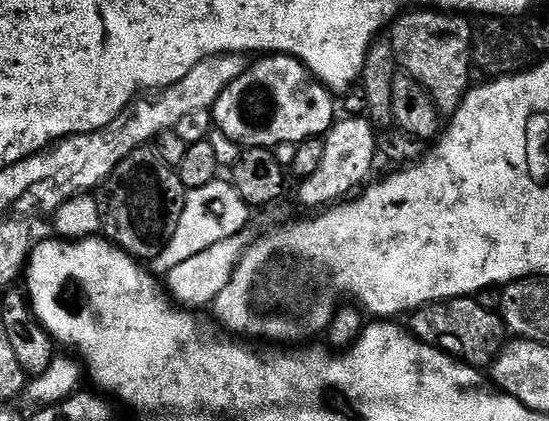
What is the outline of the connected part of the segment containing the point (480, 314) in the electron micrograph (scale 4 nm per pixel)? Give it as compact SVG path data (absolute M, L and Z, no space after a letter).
M474 297L429 303L426 307L419 307L409 319L408 330L411 335L440 349L445 355L451 355L453 359L461 359L469 367L489 368L508 342L508 328L501 314L484 309L484 305L480 305Z

